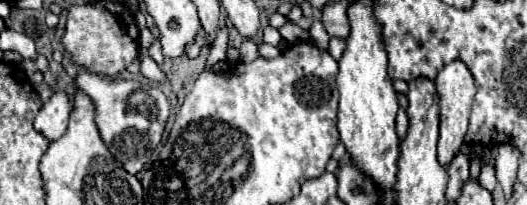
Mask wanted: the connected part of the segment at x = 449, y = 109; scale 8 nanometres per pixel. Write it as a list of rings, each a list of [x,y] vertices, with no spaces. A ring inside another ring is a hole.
[[[455,60],[437,74],[435,86],[437,86],[437,96],[439,96],[437,104],[439,104],[439,122],[441,122],[437,156],[439,156],[439,164],[447,166],[463,144],[463,136],[465,136],[467,124],[469,124],[469,110],[471,110],[471,102],[475,96],[475,84],[473,84],[473,76],[467,70],[467,66],[461,60]]]

